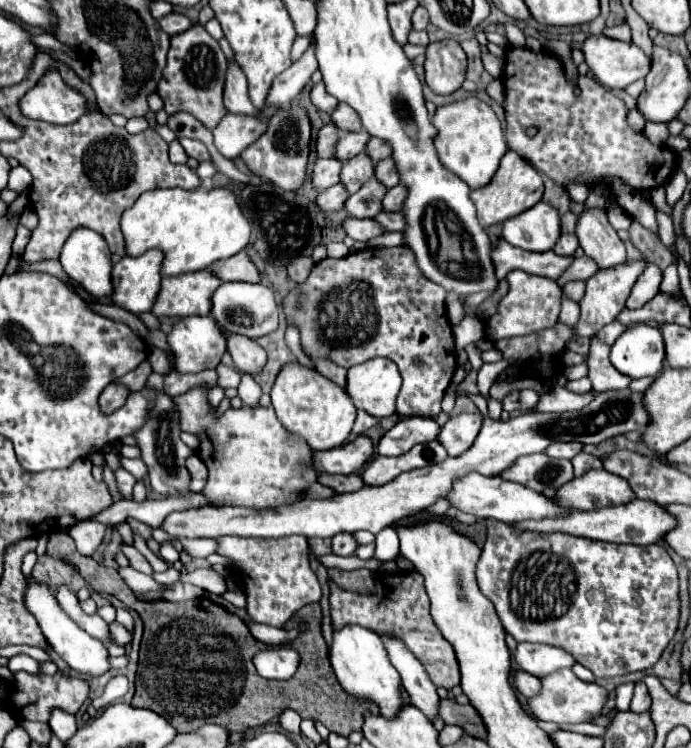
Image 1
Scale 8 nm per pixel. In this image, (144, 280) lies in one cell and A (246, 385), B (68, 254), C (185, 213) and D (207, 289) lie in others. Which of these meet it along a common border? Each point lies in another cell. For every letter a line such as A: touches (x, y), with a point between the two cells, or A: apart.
A: apart
B: touches (111, 281)
C: touches (146, 251)
D: touches (158, 293)

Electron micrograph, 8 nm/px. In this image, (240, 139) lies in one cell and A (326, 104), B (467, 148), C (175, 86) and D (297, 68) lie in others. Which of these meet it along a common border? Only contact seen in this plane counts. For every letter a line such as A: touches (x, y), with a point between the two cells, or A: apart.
A: apart
B: apart
C: touches (219, 122)
D: touches (272, 106)

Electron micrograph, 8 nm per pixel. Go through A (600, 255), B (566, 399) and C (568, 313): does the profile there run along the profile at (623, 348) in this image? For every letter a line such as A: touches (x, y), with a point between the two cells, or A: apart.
A: apart
B: apart
C: apart

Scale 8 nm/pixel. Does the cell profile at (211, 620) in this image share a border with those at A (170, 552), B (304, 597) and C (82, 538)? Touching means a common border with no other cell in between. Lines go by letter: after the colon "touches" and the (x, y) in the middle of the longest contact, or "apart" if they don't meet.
A: apart
B: touches (299, 609)
C: touches (77, 546)

